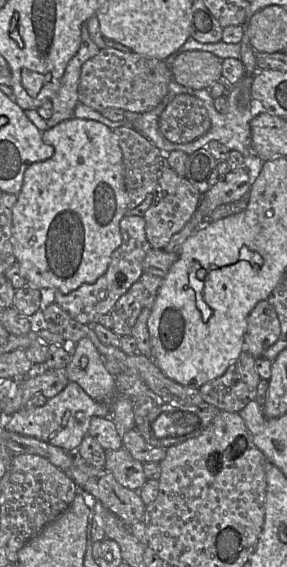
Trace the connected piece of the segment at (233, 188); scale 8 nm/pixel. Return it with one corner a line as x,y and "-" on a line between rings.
254,156
251,159
245,158
243,168
237,168
225,176
219,177
217,183
202,194
197,210
208,219
219,206
236,202
250,191
251,184
248,171
261,166
261,162
264,161
254,158

